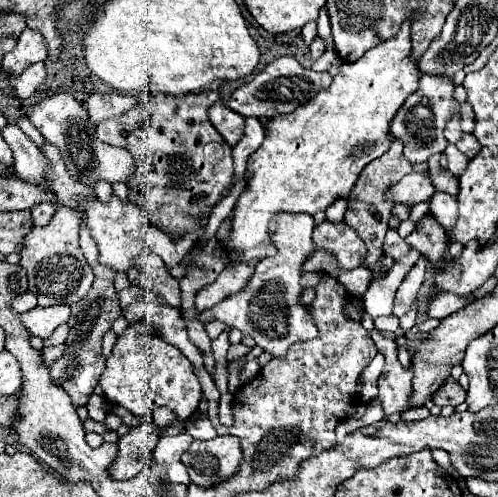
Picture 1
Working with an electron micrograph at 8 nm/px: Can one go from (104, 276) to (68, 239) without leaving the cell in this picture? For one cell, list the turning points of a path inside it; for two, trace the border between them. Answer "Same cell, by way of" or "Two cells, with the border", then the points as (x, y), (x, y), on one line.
Two cells, with the border (70, 305), (80, 302), (88, 294), (95, 280), (92, 267), (86, 260), (82, 250), (80, 250), (79, 231), (84, 214)

